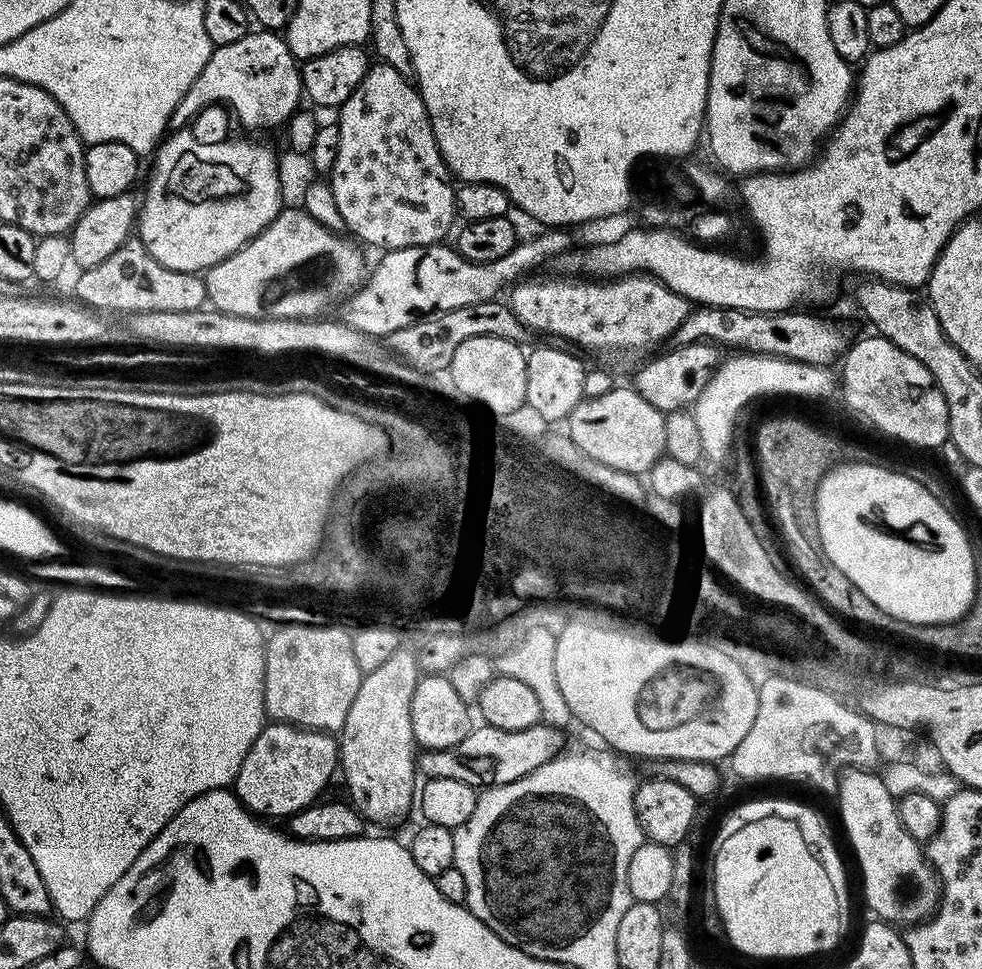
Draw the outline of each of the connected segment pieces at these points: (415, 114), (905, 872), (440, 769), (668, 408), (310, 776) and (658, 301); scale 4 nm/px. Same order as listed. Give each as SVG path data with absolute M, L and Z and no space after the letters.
M373 63L366 78L358 82L358 90L354 90L339 108L338 116L340 141L338 158L334 158L330 173L330 185L345 229L361 245L373 244L379 250L441 243L445 239L443 236L453 231L452 223L458 220L456 188L448 163L438 150L428 111L415 83L398 74L394 66Z
M862 768L840 772L839 792L840 820L856 851L860 876L864 879L864 896L869 906L885 924L911 926L924 923L940 907L940 879L928 863L921 841L913 838L906 826L902 826L896 809L897 797L886 790L879 774Z
M543 722L526 730L498 730L481 723L454 746L421 751L418 756L418 772L424 780L454 778L454 782L466 782L477 790L502 786L506 782L518 782L518 778L538 770L538 766L561 755L564 735L561 729Z
M684 344L646 363L632 381L633 388L658 411L669 414L697 400L720 363L720 350L712 344Z
M279 722L265 723L264 729L258 734L258 738L254 738L254 746L250 746L250 750L246 754L246 758L242 762L242 770L238 770L234 781L234 791L236 797L240 800L241 804L248 809L249 812L261 817L272 818L268 816L281 816L287 818L294 815L295 812L301 812L303 808L308 808L310 805L317 803L321 799L324 787L328 784L328 779L332 775L337 775L338 772L338 740L335 735L327 732L315 732L313 728L301 728L295 724L282 724Z
M633 274L630 276L617 276L615 278L579 278L580 280L530 280L524 278L511 289L512 300L510 307L512 312L522 322L522 326L528 328L529 333L541 332L544 336L557 336L560 340L569 340L577 349L589 348L592 352L648 352L651 348L659 346L663 340L671 341L676 335L678 326L687 318L690 311L690 302L685 296L678 295L674 290L670 290L661 280L647 274Z

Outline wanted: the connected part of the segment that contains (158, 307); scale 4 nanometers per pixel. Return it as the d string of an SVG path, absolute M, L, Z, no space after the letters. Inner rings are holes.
M129 238L121 248L114 250L114 254L110 254L110 258L98 262L98 266L83 269L79 275L75 299L101 314L198 311L209 303L203 275L162 266L162 262L151 256L138 238Z

